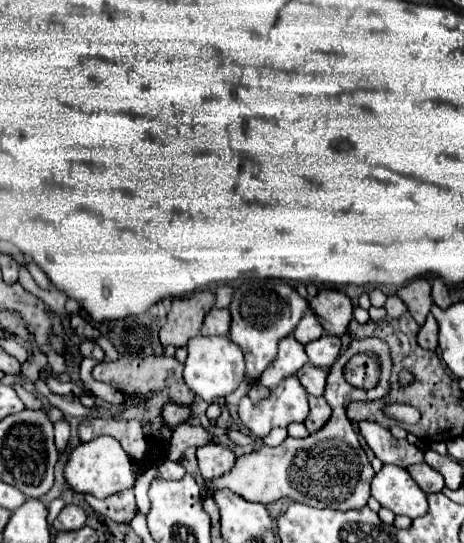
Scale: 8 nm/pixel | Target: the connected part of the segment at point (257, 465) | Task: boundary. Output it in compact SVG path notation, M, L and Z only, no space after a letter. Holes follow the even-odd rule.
M328 334L320 336L320 340L306 344L306 354L314 366L326 368L326 370L332 366L328 372L328 384L326 384L326 392L324 392L326 402L332 406L332 418L328 420L328 424L320 432L310 434L308 438L290 438L288 436L276 448L262 446L260 450L240 456L230 472L226 472L224 476L218 476L214 480L208 480L204 484L200 500L212 496L216 490L228 488L228 490L236 492L238 496L244 496L250 502L262 502L262 504L276 502L280 498L292 498L296 502L304 502L314 508L332 508L332 510L352 510L352 508L366 506L366 502L370 498L370 480L374 476L374 470L368 462L366 452L358 444L358 436L352 430L352 422L346 416L346 406L350 402L372 402L372 400L380 400L380 398L388 396L392 356L390 356L388 344L380 338L354 340L342 354L340 354L340 346L342 346L340 338L328 336ZM356 352L378 352L378 356L380 356L382 374L380 374L378 386L372 390L358 390L344 380L342 368L350 360L350 356Z

